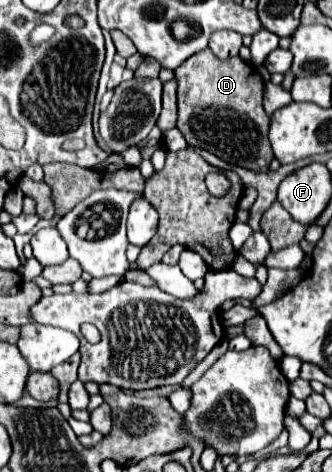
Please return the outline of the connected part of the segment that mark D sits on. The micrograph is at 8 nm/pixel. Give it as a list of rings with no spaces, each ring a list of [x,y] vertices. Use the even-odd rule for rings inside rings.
[[[204,49],[196,53],[194,57],[190,57],[188,61],[184,61],[184,65],[180,65],[180,69],[174,71],[176,83],[178,83],[178,125],[176,127],[180,129],[188,145],[206,149],[230,165],[238,165],[238,167],[260,173],[268,169],[274,155],[272,155],[270,141],[268,141],[270,117],[262,109],[264,85],[248,87],[248,77],[252,73],[254,69],[248,63],[244,63],[238,55],[228,61],[216,61],[210,49]]]

